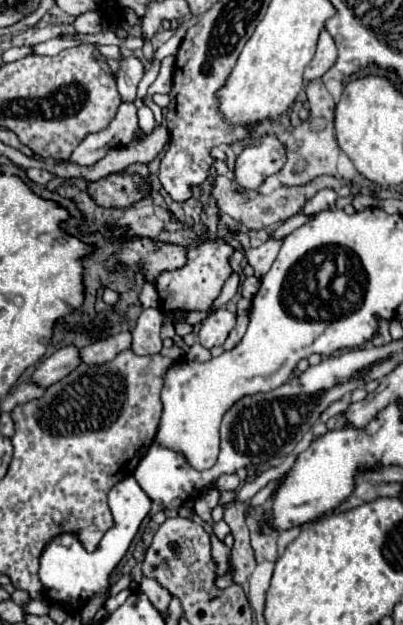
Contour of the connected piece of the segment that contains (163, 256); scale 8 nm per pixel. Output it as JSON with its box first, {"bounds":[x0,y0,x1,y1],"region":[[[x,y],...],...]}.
{"bounds":[115,238,187,282],"region":[[[139,238],[135,242],[125,240],[121,248],[117,250],[115,258],[127,266],[137,264],[139,270],[145,274],[147,282],[155,282],[155,278],[165,270],[177,270],[181,268],[187,258],[181,246],[177,244],[165,244],[159,250],[153,248],[149,238]]]}

